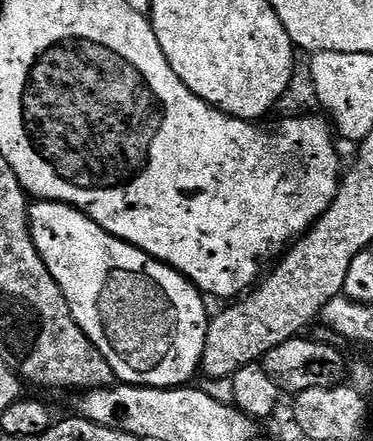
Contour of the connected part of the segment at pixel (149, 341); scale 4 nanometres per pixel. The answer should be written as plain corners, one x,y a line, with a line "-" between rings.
49,199
33,202
28,208
28,222
32,229
34,245
38,249
38,253
43,255
44,264
50,269
54,281
58,281
58,285
70,305
74,321
86,333
88,339
95,344
96,348
100,350
102,357
106,357
113,376
121,384
134,387
183,387
195,380
192,378
195,377
196,371
198,375
204,361
204,346
208,336
210,311
204,308
205,296
185,275
169,267
167,263
161,263
160,260
153,259
146,252
139,251
134,245
130,245
122,239
115,239
110,232
104,231
92,218
72,206
71,203
55,203

